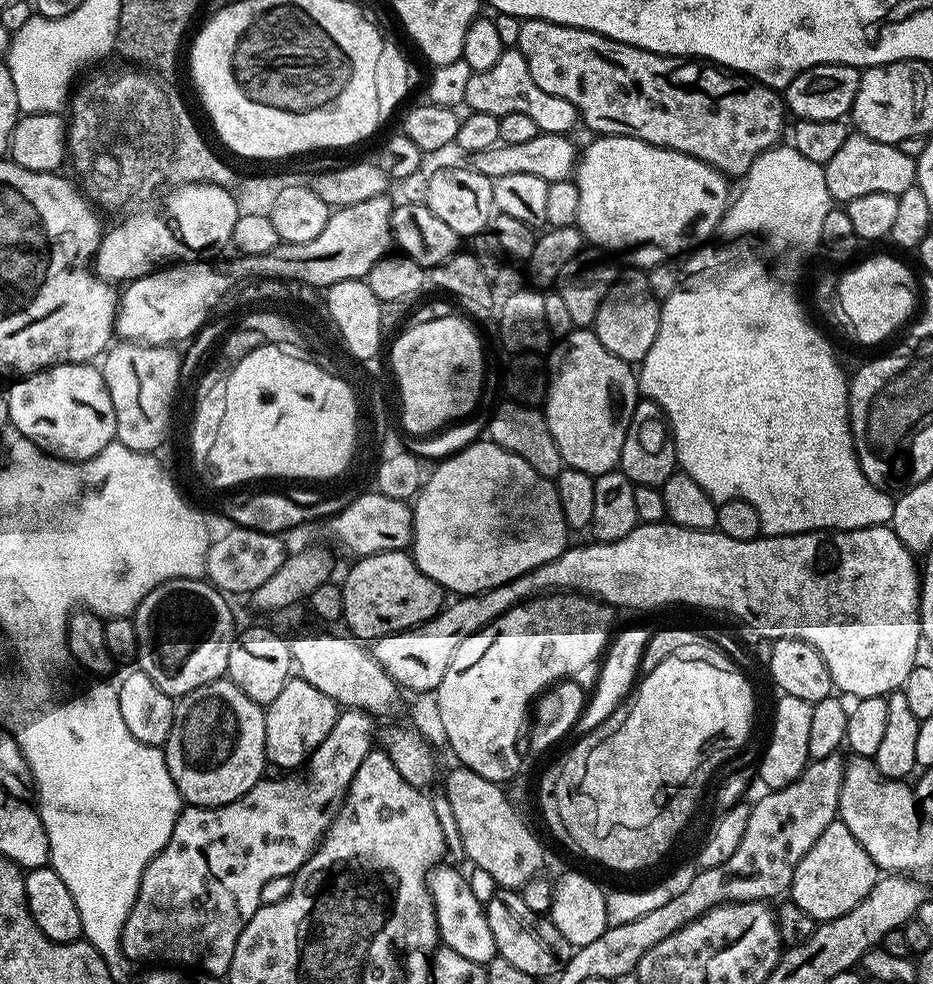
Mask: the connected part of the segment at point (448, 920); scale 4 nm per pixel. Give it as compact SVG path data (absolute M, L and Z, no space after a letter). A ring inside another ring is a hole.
M448 862L436 865L428 874L428 893L432 895L432 904L436 907L436 931L441 945L470 958L470 962L488 965L498 955L494 934L490 931L490 922L484 913L485 905L474 898L468 876L460 873Z

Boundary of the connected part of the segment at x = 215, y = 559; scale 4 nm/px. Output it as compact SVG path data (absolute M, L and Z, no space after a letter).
M239 526L229 527L229 532L224 532L220 537L213 539L208 546L206 554L206 566L204 571L209 584L214 585L220 592L227 594L229 597L235 596L247 597L249 594L256 592L258 586L262 586L262 582L268 581L273 574L278 571L278 566L282 566L282 562L286 559L286 551L284 552L284 544L279 535L270 532L259 532L253 528L242 528Z

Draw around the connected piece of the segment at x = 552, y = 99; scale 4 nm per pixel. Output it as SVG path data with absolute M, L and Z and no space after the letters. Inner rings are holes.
M519 47L505 48L504 52L490 66L490 70L473 72L469 85L466 86L464 104L473 112L505 116L506 114L527 114L534 118L541 132L557 134L571 133L571 128L578 124L578 113L574 105L566 98L546 94L534 78L530 78L530 66L526 66L526 58L522 58Z

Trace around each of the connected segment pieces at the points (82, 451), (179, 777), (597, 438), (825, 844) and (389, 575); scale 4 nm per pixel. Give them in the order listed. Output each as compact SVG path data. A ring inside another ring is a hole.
M95 363L55 364L43 372L13 379L8 388L8 416L11 427L30 438L43 452L58 456L61 460L82 461L94 458L107 444L116 440L116 415L114 402L110 402L110 390L104 376Z
M227 678L215 680L198 690L187 692L182 700L183 703L192 705L185 716L183 713L177 719L168 743L162 748L164 760L168 763L168 773L170 778L174 778L174 786L189 805L197 808L217 808L241 800L265 775L265 709L246 698L246 694L242 694L242 690L238 690L238 686L234 686L234 682Z
M576 328L563 337L561 344L564 344L561 348L551 349L552 364L550 360L542 411L550 426L550 434L554 434L554 446L558 446L558 454L565 465L595 478L604 472L613 471L619 465L622 442L628 429L628 417L638 399L638 380L634 375L633 365L610 354L592 328Z
M834 819L826 830L806 850L802 862L794 870L792 887L790 889L791 903L796 904L806 914L810 914L813 920L823 922L833 920L858 906L866 894L876 885L878 869L875 862L862 850L858 838L846 830L846 826L840 819Z
M407 551L379 552L373 556L361 556L356 565L348 572L348 577L342 580L344 590L343 623L348 623L347 631L360 642L371 642L378 636L389 636L395 632L405 632L418 624L425 624L430 618L440 613L446 603L445 589L438 582L426 578L422 570L418 570L416 561Z

